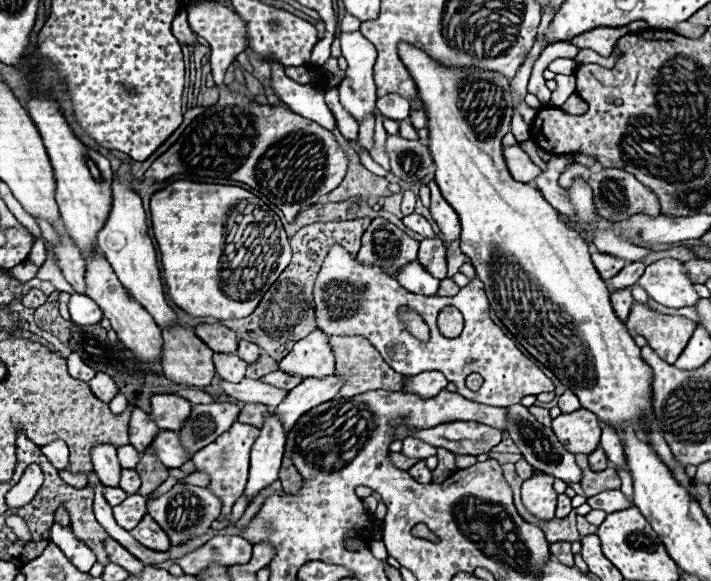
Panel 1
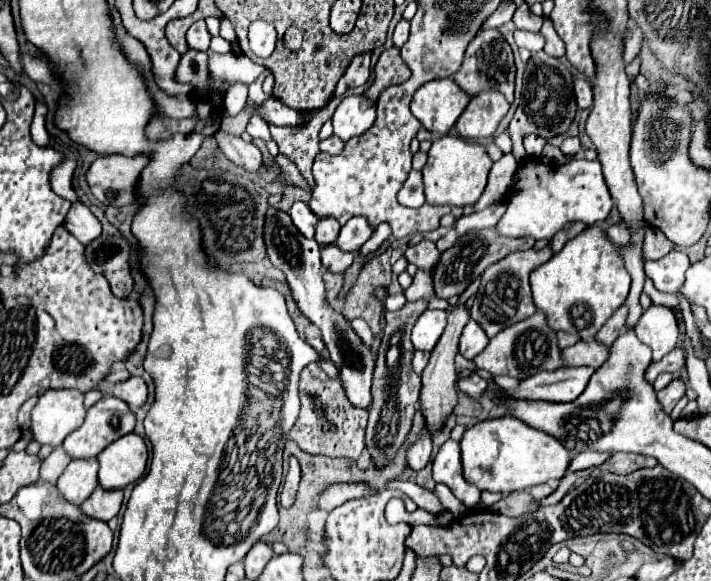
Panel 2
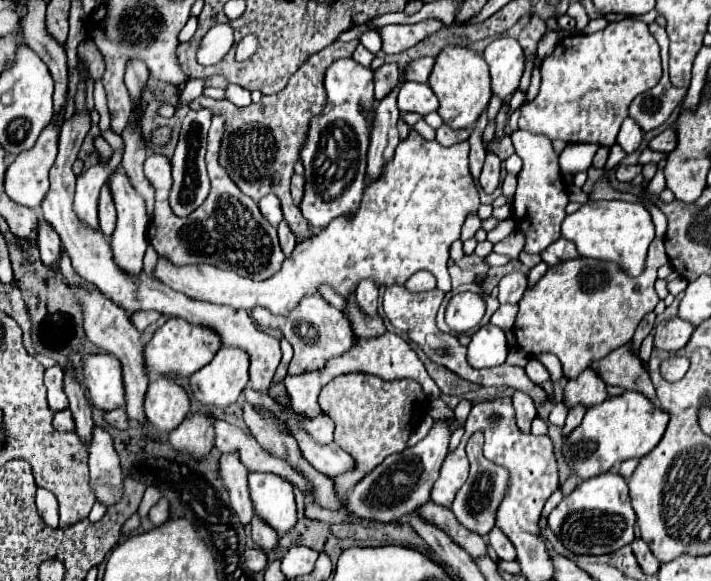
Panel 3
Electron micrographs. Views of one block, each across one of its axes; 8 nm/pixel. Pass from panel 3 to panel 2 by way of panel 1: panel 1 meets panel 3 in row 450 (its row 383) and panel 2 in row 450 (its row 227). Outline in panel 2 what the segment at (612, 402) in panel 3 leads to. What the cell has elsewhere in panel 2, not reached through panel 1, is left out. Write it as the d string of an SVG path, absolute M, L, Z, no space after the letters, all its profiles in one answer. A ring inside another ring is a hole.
M514 416L492 418L476 422L466 428L462 440L462 466L468 484L478 490L510 494L514 490L528 490L530 486L560 480L568 468L570 452L552 436L530 428Z

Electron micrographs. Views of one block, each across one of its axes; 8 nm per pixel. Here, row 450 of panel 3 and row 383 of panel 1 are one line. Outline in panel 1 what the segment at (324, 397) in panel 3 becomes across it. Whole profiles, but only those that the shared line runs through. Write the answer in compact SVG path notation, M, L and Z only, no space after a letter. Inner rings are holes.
M330 336L330 346L336 356L336 370L346 376L346 384L340 388L342 398L356 396L366 390L392 390L400 392L400 374L396 374L380 356L380 352L364 336Z

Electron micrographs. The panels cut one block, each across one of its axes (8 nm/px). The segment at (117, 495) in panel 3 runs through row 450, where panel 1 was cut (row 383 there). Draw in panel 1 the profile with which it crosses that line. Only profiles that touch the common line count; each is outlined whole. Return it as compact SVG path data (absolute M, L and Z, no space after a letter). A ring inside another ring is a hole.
M98 372L88 384L90 384L94 396L100 398L100 400L104 400L104 402L110 402L110 400L118 394L116 382L112 380L112 376L108 376L108 374L104 374L104 372Z

